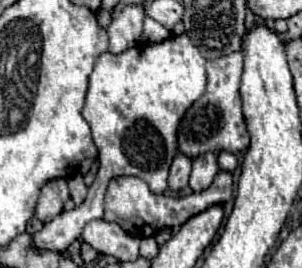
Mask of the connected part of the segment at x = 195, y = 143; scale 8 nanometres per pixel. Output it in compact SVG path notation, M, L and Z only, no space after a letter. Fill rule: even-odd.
M232 52L218 60L206 62L206 92L184 114L178 126L178 152L190 158L198 158L206 152L242 152L248 148L248 132L242 116L240 100L240 76L242 76L242 52Z

